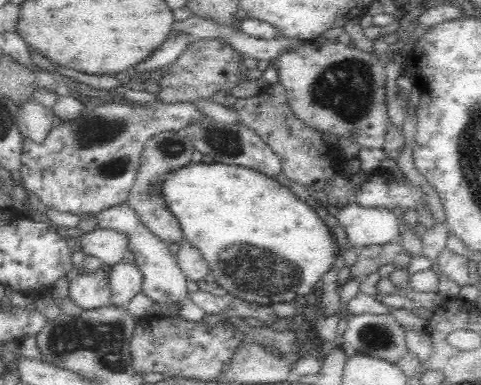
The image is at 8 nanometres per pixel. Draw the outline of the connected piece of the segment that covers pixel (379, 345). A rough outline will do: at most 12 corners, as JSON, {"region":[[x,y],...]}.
{"region":[[390,313],[352,316],[349,354],[396,364],[408,353],[404,328]]}

